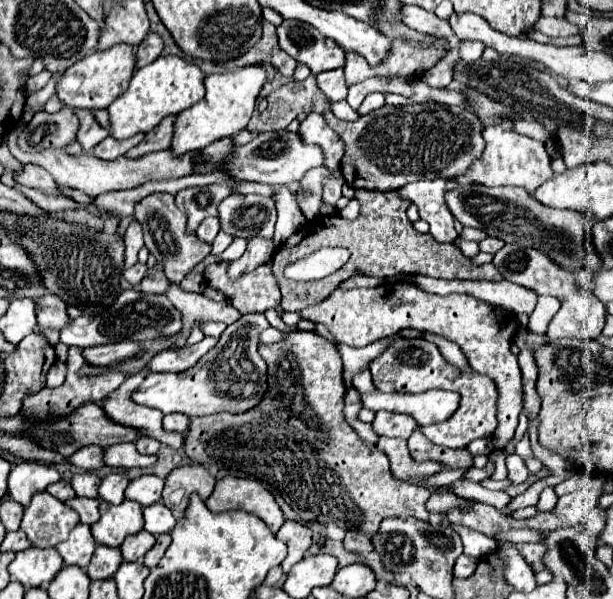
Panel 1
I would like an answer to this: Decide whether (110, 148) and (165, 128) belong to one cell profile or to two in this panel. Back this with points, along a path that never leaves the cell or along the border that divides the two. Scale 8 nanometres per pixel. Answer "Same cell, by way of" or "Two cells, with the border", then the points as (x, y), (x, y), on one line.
Two cells, with the border (125, 156), (131, 149), (133, 149), (133, 147), (136, 147), (141, 141), (143, 141), (143, 139), (145, 138), (145, 134)

